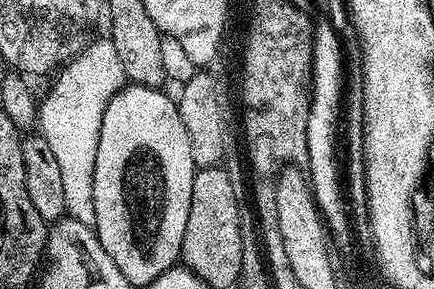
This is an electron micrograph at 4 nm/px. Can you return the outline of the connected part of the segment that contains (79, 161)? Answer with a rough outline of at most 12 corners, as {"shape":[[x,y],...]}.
{"shape":[[90,39],[39,104],[68,219],[95,225],[95,154],[126,87],[112,40]]}

